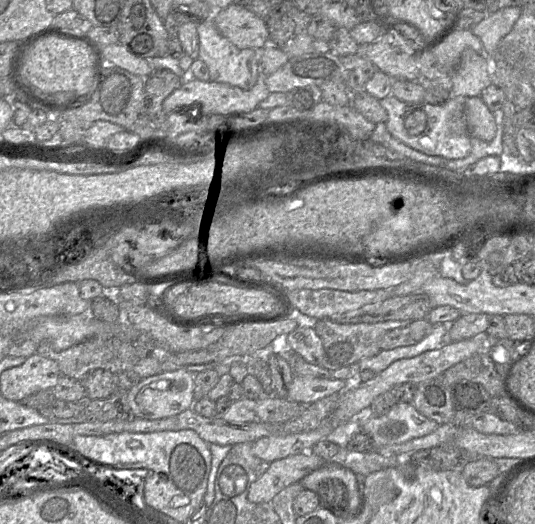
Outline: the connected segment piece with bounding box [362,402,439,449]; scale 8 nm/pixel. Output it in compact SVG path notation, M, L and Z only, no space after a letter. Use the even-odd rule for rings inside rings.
M398 402L382 416L362 416L362 431L371 437L374 449L386 448L425 436L436 430L438 426L439 424L434 420L417 411L412 403Z

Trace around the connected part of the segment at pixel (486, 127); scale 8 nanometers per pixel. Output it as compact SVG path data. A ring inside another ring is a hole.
M479 96L465 98L464 101L465 101L465 117L470 132L470 141L471 136L477 137L483 141L491 141L496 135L496 123L494 114L488 109L487 105L483 102L483 100Z

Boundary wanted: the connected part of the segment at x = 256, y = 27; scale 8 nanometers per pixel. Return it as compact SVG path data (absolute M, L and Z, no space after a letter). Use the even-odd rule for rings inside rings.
M232 3L224 9L214 11L212 21L220 34L239 49L262 50L269 45L269 32L265 19L256 16L247 7Z

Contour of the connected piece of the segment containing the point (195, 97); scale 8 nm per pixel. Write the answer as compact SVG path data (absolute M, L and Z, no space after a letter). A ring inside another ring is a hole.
M260 70L257 83L249 90L220 82L200 81L193 77L185 77L179 89L173 91L163 102L163 111L170 114L174 111L185 112L188 107L199 107L201 115L241 115L259 107L270 94L266 87L266 77Z

